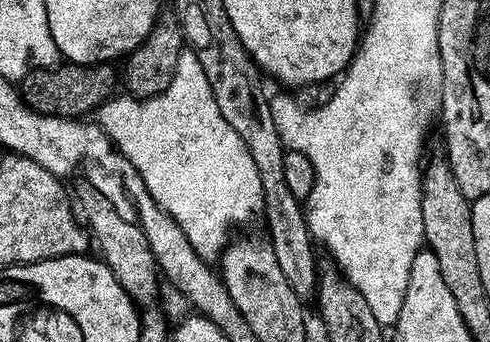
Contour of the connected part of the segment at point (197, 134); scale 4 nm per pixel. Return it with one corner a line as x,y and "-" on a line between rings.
183,49
176,76
164,92
144,99
118,97
97,107
97,125
114,143
115,151
136,168
144,189
180,226
180,232
188,236
188,244
202,259
217,259
231,241
230,229
252,221
264,207
252,152
216,108
200,60
196,60
193,50

